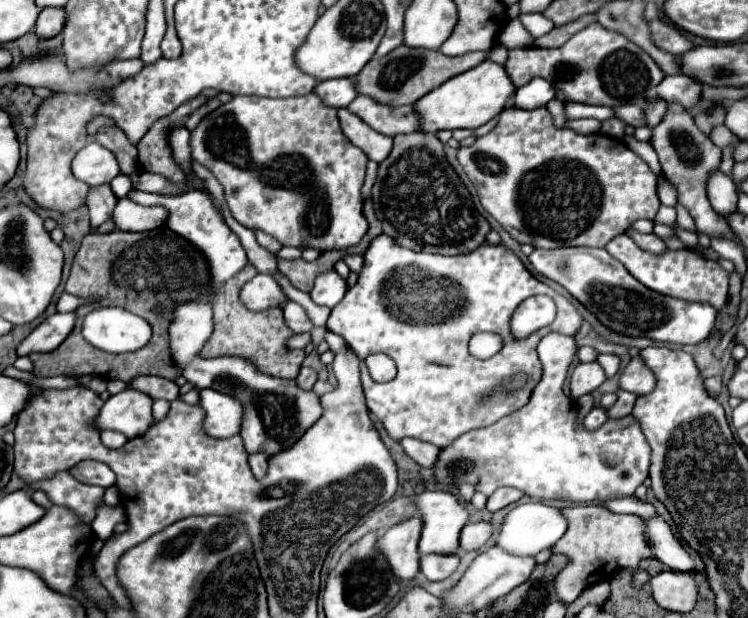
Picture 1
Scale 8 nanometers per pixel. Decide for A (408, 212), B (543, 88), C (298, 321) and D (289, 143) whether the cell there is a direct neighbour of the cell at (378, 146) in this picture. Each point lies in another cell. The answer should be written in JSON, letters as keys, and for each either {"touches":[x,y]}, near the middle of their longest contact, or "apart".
{"A":{"touches":[389,151]},"B":"apart","C":"apart","D":{"touches":[348,138]}}

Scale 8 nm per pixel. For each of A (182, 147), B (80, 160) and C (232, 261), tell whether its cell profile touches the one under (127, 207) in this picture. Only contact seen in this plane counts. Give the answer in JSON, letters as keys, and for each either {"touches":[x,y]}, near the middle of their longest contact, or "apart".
{"A":"apart","B":"apart","C":{"touches":[152,205]}}

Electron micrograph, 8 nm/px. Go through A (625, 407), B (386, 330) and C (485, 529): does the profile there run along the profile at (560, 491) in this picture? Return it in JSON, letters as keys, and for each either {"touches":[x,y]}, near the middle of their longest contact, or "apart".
{"A":{"touches":[620,418]},"B":{"touches":[531,393]},"C":"apart"}

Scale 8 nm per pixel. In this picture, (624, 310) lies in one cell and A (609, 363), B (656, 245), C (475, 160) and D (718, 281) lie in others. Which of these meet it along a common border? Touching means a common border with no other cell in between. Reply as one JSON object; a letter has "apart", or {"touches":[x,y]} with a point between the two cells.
{"A":"apart","B":"apart","C":{"touches":[569,246]},"D":{"touches":[651,288]}}

